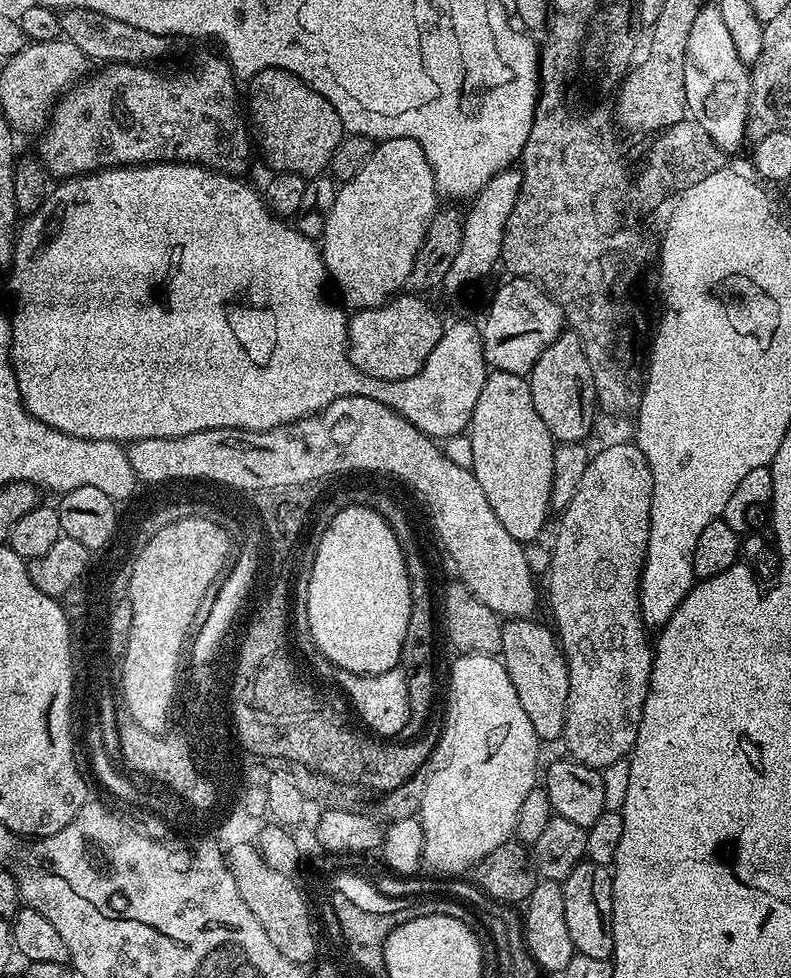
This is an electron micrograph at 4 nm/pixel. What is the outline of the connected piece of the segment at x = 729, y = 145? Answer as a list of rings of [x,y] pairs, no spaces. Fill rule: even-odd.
[[[716,6],[701,7],[700,13],[694,18],[684,55],[684,89],[688,103],[687,115],[696,120],[698,126],[702,126],[702,130],[706,130],[708,137],[726,154],[738,151],[744,144],[744,132],[746,136],[746,125],[750,120],[750,72],[740,60]]]

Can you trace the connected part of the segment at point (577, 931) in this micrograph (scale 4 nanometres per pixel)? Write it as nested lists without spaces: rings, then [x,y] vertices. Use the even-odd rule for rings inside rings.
[[[587,858],[581,860],[564,881],[562,902],[566,909],[566,927],[570,930],[570,942],[574,942],[577,953],[586,958],[602,958],[611,961],[614,950],[614,934],[612,933],[612,873],[603,864],[596,864]]]

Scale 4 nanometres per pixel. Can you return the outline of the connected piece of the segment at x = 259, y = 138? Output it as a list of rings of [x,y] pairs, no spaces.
[[[281,68],[262,70],[251,76],[247,84],[246,116],[250,121],[250,132],[259,155],[260,152],[264,155],[265,162],[272,167],[271,171],[293,172],[305,178],[321,175],[329,167],[330,150],[336,149],[346,136],[342,118],[338,118],[338,110],[334,110],[334,106],[330,106],[330,102],[322,98],[318,90]]]

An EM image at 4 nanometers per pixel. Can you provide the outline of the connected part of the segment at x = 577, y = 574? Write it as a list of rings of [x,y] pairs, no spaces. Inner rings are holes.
[[[635,442],[628,444],[612,444],[600,453],[593,455],[586,466],[586,474],[578,482],[578,490],[574,498],[570,498],[568,507],[563,509],[560,529],[556,532],[556,545],[552,548],[552,565],[548,568],[548,604],[552,607],[554,631],[559,639],[560,647],[564,649],[564,658],[568,662],[568,705],[564,719],[564,735],[562,744],[568,747],[567,755],[573,760],[580,760],[592,768],[606,769],[612,763],[618,763],[631,753],[638,738],[638,726],[642,718],[642,710],[648,693],[648,683],[652,673],[653,645],[650,643],[649,629],[644,626],[640,613],[640,572],[644,569],[646,546],[650,534],[650,506],[652,505],[652,475],[650,466]]]

